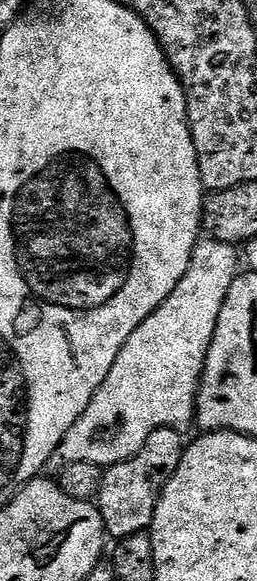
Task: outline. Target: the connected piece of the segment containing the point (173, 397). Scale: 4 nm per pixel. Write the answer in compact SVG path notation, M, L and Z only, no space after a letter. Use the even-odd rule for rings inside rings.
M199 238L184 277L176 285L176 289L172 289L170 296L134 330L132 337L128 337L108 373L107 380L94 394L94 400L48 459L45 467L47 474L59 474L68 464L94 463L103 469L113 467L116 463L123 463L133 455L138 455L144 441L148 441L148 437L156 429L184 431L190 423L193 424L198 400L195 380L200 379L201 370L204 369L205 358L208 357L208 349L212 345L216 323L225 298L228 297L229 287L240 274L240 255L234 251L237 250L231 244L222 243L219 239Z

